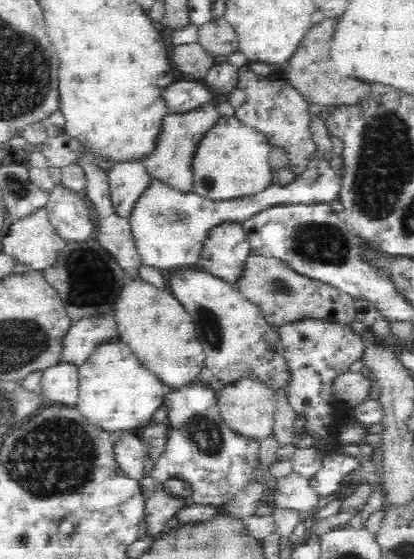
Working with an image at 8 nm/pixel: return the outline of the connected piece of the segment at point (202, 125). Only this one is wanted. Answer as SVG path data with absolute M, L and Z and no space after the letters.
M214 104L205 106L202 110L182 112L180 115L169 115L163 122L162 134L159 136L158 146L155 151L142 164L154 181L168 188L180 192L193 192L195 168L194 159L199 147L199 142L219 121L220 113Z

